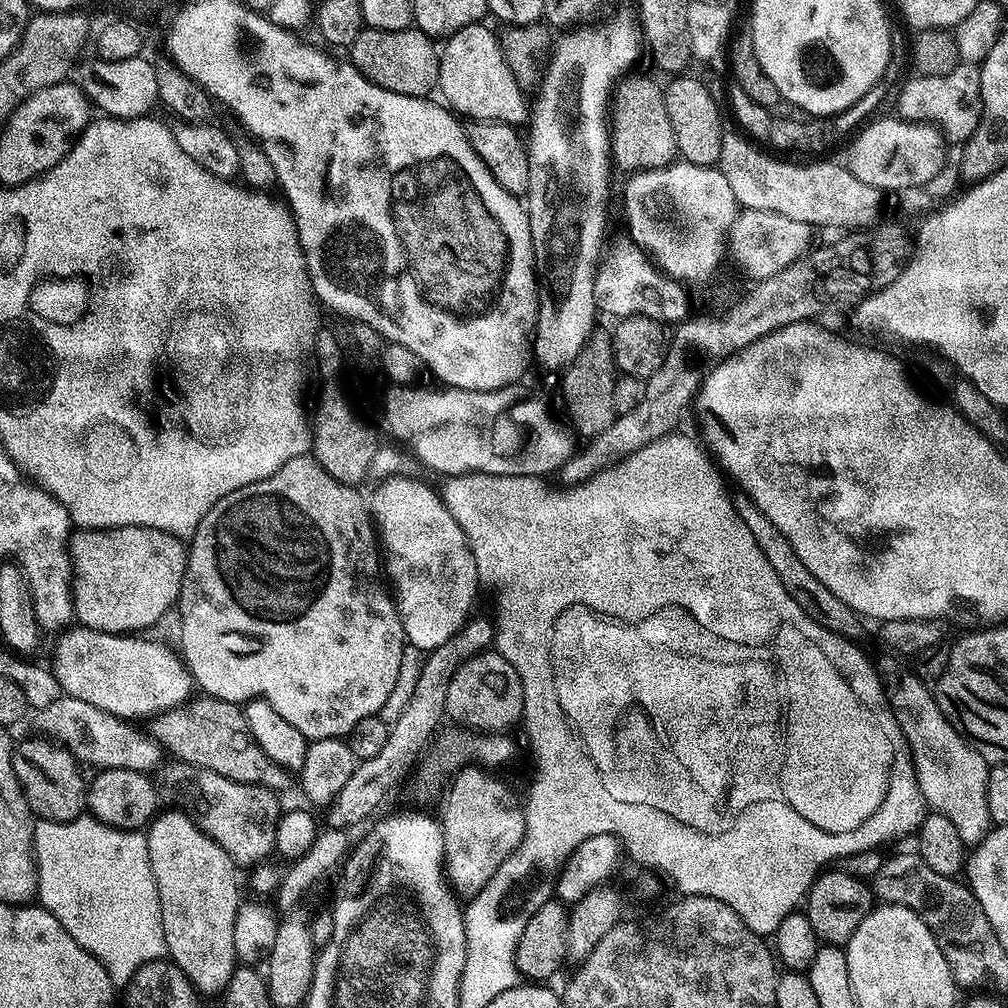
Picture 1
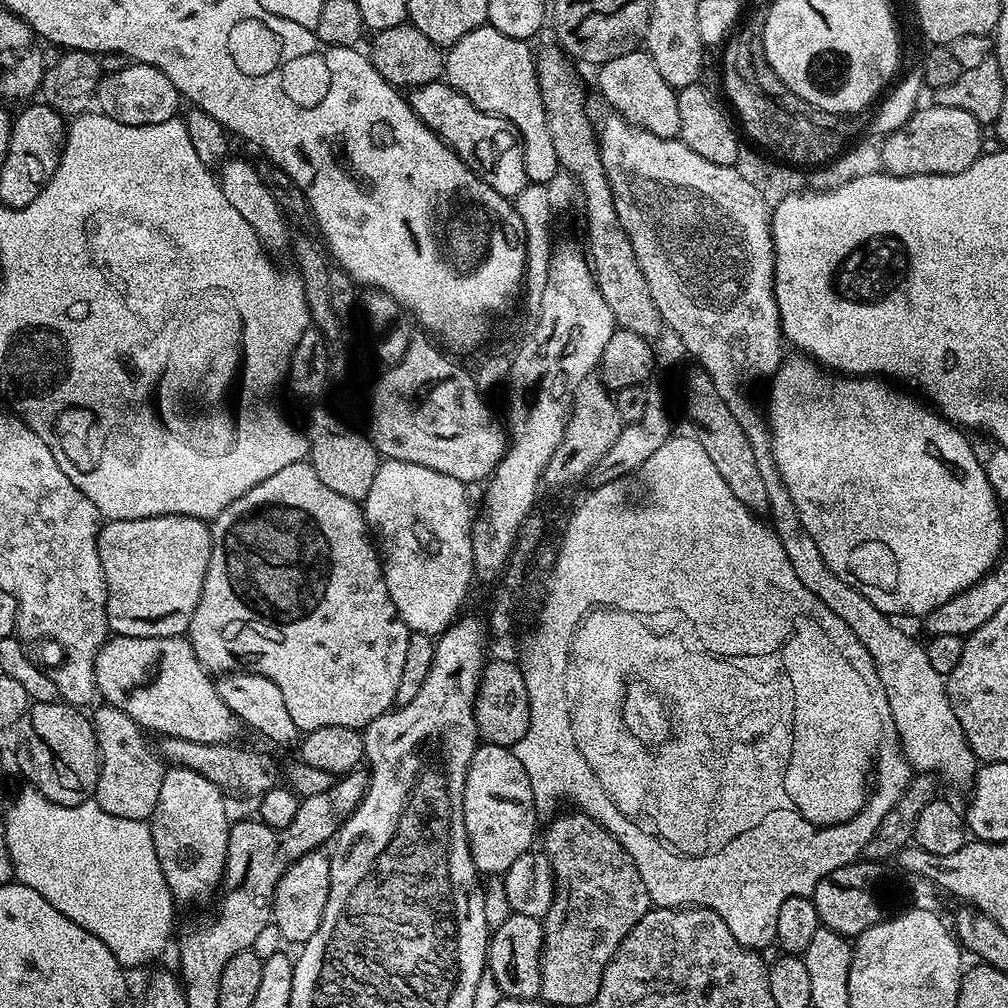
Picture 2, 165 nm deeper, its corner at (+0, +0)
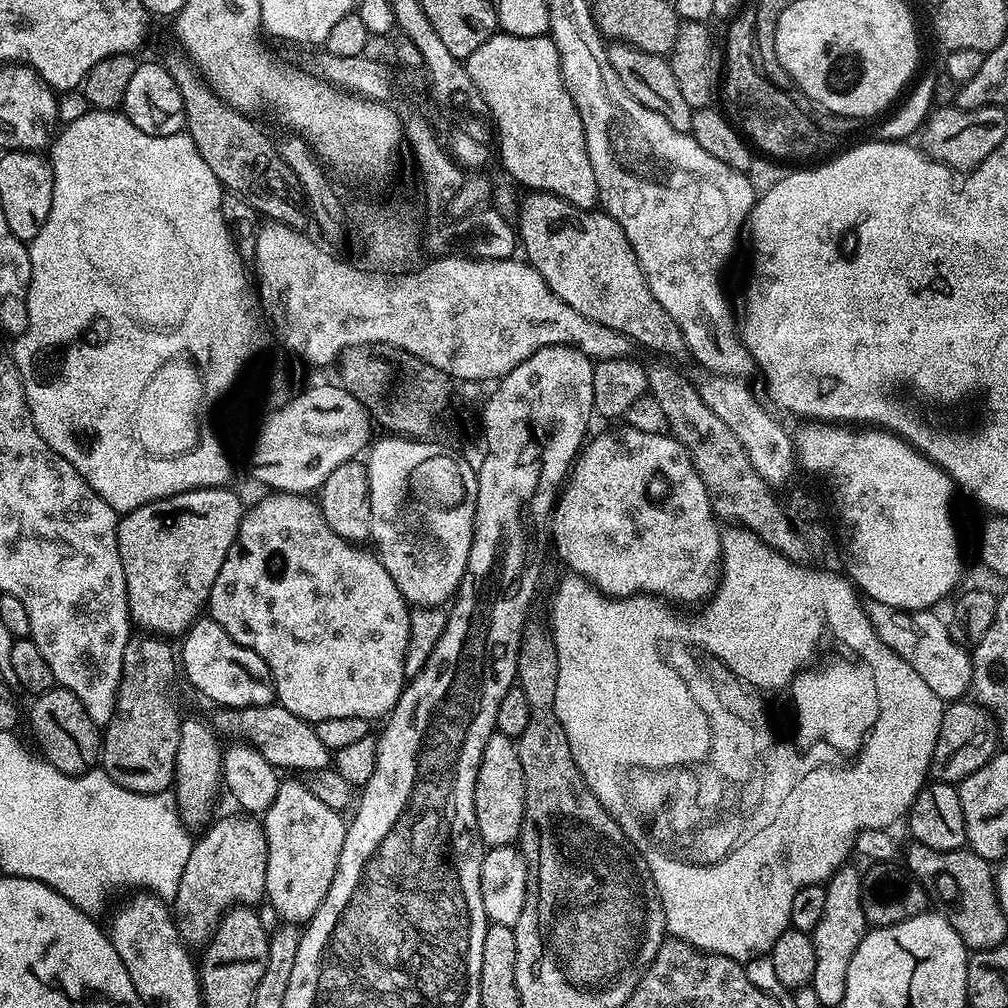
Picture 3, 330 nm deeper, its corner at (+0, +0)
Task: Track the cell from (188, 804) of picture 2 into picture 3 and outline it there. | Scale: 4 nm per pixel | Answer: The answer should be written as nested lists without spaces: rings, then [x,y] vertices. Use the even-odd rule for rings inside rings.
[[[185,717],[180,723],[180,734],[178,740],[178,752],[175,754],[175,778],[174,795],[176,797],[177,812],[180,813],[180,819],[185,827],[193,828],[200,824],[205,825],[212,814],[212,802],[223,783],[223,749],[218,748],[220,743],[217,733],[211,725],[205,724],[194,718]]]

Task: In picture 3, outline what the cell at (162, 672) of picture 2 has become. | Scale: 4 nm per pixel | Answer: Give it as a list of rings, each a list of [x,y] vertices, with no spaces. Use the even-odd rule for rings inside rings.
[[[279,702],[266,706],[250,706],[249,708],[221,707],[213,714],[211,723],[215,731],[228,742],[239,742],[262,754],[266,762],[270,762],[277,770],[284,768],[304,768],[310,773],[316,768],[327,768],[330,764],[330,749],[318,742],[315,727],[308,721],[290,714]]]

